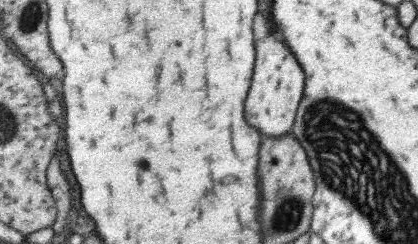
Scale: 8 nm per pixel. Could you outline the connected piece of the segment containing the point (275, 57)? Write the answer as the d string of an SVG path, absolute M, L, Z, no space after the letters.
M272 31L270 35L257 42L256 74L246 104L248 123L260 128L263 136L280 137L291 132L295 126L298 108L306 87L306 72L294 51L286 46L280 32Z

